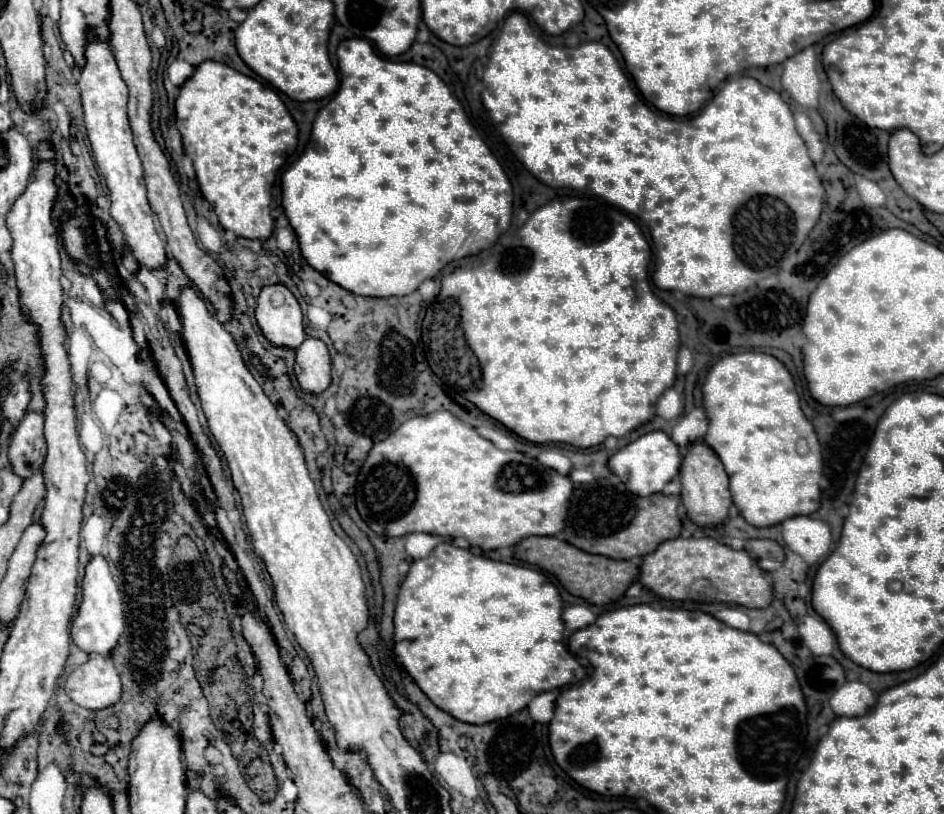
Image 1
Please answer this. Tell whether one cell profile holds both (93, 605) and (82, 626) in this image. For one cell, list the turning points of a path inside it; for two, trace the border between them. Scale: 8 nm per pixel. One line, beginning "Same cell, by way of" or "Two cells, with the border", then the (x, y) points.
Same cell, by way of (90, 617)

